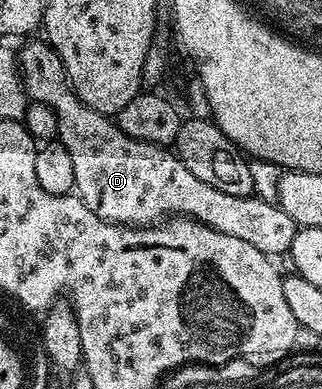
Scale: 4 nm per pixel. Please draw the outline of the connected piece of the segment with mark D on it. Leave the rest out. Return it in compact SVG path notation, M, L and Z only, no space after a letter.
M40 40L19 59L18 65L22 71L24 89L33 103L46 105L57 118L58 140L70 152L70 160L74 164L75 193L90 207L99 218L105 218L117 224L136 224L140 214L152 214L155 210L177 210L180 215L189 219L204 222L220 232L230 236L238 236L238 240L246 240L246 244L254 244L258 252L269 256L287 255L294 244L297 224L275 201L263 202L260 196L250 198L235 198L226 196L218 188L198 180L180 163L171 149L153 142L143 142L126 135L119 129L117 123L107 114L94 112L72 89L64 72L62 60L47 41Z

